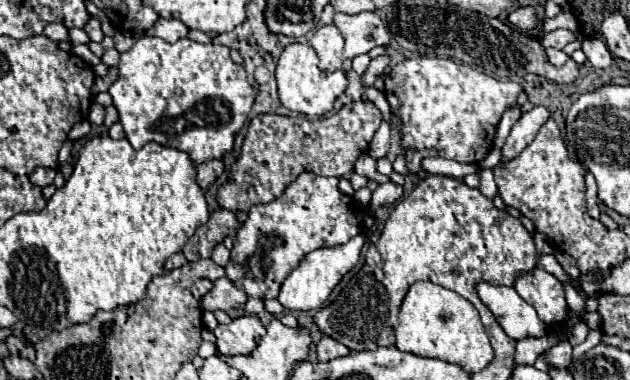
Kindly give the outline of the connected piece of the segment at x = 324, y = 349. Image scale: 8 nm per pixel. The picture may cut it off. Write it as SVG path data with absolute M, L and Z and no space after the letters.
M328 336L318 342L316 352L318 352L318 360L320 362L328 362L328 360L334 360L334 358L350 354L350 350L344 344L340 344L340 342L336 342L334 338L328 338Z

